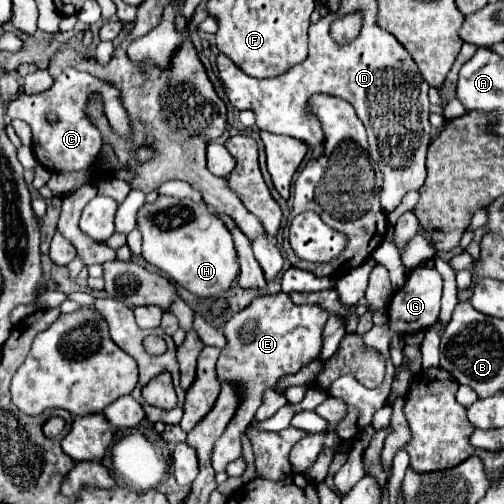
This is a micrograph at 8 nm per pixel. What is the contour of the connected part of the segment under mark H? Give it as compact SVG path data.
M159 196L155 202L147 202L137 212L137 228L143 236L143 252L141 256L145 262L157 270L161 270L169 280L187 288L189 292L201 298L217 298L229 290L239 274L237 254L233 246L233 236L227 226L221 222L217 214L211 214L207 204L197 204L191 198L173 198L173 196Z

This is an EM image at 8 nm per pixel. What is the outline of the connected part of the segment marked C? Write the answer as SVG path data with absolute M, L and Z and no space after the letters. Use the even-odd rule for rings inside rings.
M77 68L63 70L63 74L55 78L55 84L49 90L45 90L41 94L21 92L17 98L13 98L9 102L7 116L11 120L13 118L25 120L31 126L33 154L43 168L47 168L51 172L85 170L97 160L99 150L101 150L101 136L99 136L99 130L85 116L85 102L87 102L89 94L93 94L93 92L103 92L103 102L107 104L111 128L115 130L115 134L119 134L121 138L127 140L131 136L131 120L129 120L129 114L121 102L121 92L111 82L95 78L95 76L81 72ZM47 114L55 114L57 122L51 124L47 120Z

